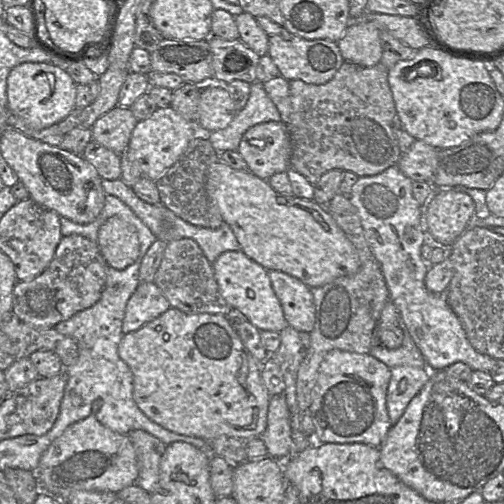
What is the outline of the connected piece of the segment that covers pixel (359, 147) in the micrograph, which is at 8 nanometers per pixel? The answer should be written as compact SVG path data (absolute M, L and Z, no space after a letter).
M345 62L334 77L325 84L307 84L302 80L289 81L291 113L286 124L292 153L290 168L302 174L311 184L331 170L355 173L358 177L374 176L397 165L401 151L393 132L396 108L388 84L388 69L381 63L363 67Z

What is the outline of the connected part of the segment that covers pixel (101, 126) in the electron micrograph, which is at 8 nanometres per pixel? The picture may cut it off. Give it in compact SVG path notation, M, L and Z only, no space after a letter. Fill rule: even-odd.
M117 105L95 121L91 140L121 155L128 147L137 122L130 107Z

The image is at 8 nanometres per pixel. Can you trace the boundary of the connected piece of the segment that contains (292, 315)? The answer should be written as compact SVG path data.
M270 270L268 275L288 325L310 334L316 319L312 289L298 278L281 271Z

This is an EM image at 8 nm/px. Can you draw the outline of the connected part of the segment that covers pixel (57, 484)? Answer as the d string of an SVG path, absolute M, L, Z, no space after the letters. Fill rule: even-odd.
M89 416L70 425L40 457L36 477L40 491L60 500L76 491L112 492L136 484L138 461L128 435L119 434Z

